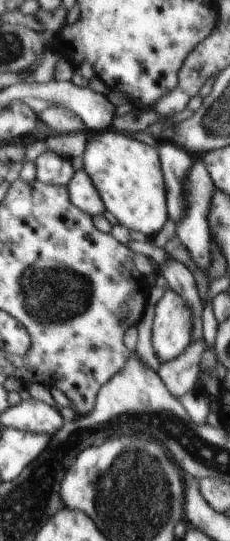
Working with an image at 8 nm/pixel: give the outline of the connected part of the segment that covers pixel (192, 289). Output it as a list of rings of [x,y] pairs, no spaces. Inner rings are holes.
[[[170,257],[170,261],[166,262],[156,272],[161,274],[169,283],[170,289],[181,296],[181,299],[188,305],[193,315],[192,323],[192,341],[199,342],[203,340],[203,315],[204,303],[200,296],[197,284],[190,269],[185,264]]]

